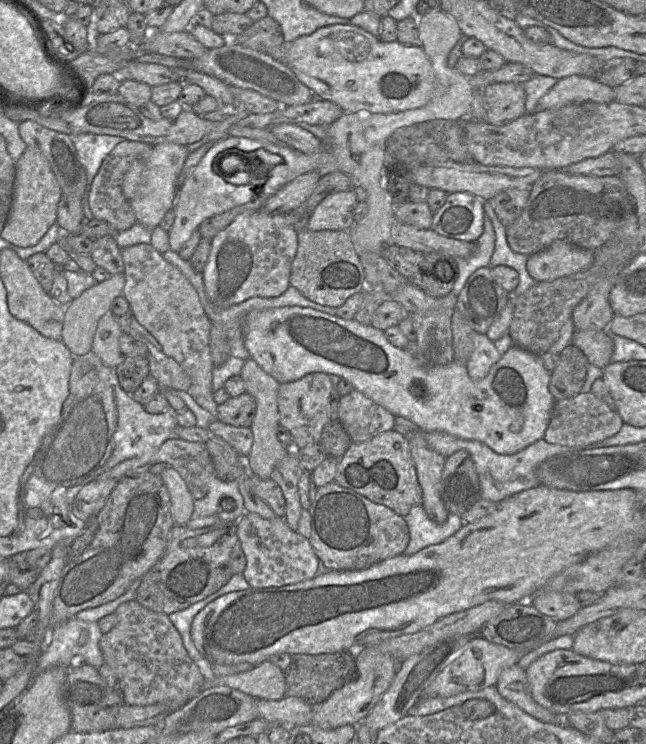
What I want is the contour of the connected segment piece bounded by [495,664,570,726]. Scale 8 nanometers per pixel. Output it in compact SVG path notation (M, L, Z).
M518 664L502 670L495 685L499 694L531 716L547 723L570 726L567 715L555 714L532 698L527 675Z

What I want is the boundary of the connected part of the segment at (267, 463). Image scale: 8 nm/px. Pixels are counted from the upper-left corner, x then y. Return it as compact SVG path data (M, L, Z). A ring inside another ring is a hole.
M247 358L241 369L240 376L246 392L256 401L256 413L250 425L253 443L250 454L245 458L247 470L261 479L270 479L276 465L288 454L289 448L284 447L277 437L279 427L279 411L277 395L280 383L267 374L254 360Z

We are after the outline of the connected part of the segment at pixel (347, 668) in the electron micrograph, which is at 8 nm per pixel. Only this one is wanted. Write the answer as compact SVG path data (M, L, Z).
M356 650L323 654L294 654L285 676L285 696L297 697L311 706L324 702L329 696L357 677Z

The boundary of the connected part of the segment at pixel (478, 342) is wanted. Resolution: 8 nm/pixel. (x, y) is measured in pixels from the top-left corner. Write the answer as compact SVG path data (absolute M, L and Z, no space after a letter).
M475 332L474 350L466 364L471 380L482 380L488 374L490 368L498 362L501 357L502 355L486 334Z

